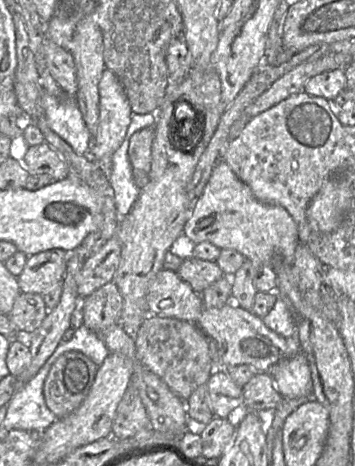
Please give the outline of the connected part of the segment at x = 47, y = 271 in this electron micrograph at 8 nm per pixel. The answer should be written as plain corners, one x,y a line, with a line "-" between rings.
54,248
28,256
23,271
17,276
21,292
41,294
62,284
67,270
68,252

